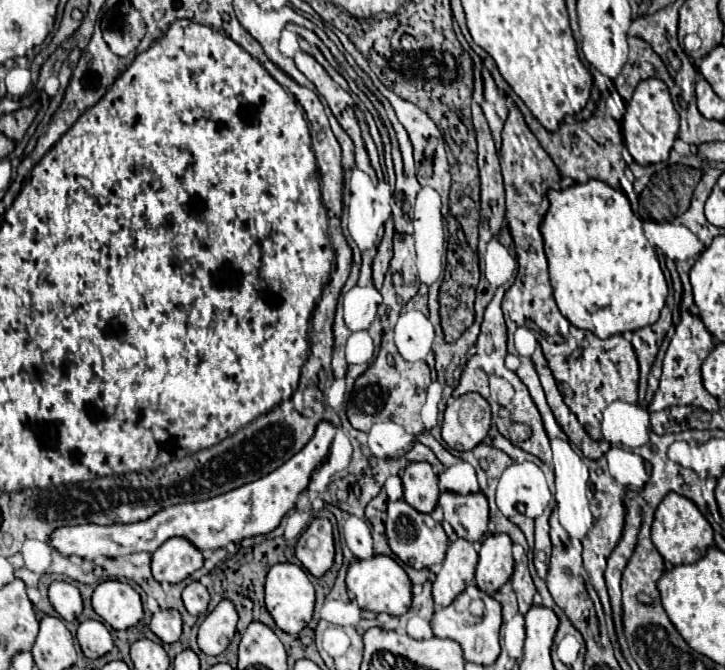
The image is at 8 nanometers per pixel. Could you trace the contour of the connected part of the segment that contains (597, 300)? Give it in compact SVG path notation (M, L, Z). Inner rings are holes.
M601 180L575 184L567 190L551 190L547 196L551 208L541 224L541 234L545 240L551 288L561 314L573 326L589 330L603 340L655 324L667 298L667 282L659 268L657 252L643 236L643 222L631 210L627 196Z

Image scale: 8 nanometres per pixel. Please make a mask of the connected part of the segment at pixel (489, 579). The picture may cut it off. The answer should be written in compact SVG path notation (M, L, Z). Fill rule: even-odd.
M489 534L479 550L479 564L475 572L477 586L495 594L513 574L511 538L507 534Z

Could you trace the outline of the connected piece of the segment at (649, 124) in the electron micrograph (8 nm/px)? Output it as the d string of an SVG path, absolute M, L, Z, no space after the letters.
M647 78L639 82L639 86L633 92L633 98L625 104L625 114L623 114L625 146L635 158L635 162L641 166L665 162L677 138L677 130L679 130L679 114L673 106L667 84L659 78Z

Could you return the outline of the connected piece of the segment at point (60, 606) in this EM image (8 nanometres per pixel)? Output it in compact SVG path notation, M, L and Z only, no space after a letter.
M53 582L49 586L49 600L59 616L67 622L73 622L83 612L83 600L79 590L69 582Z

